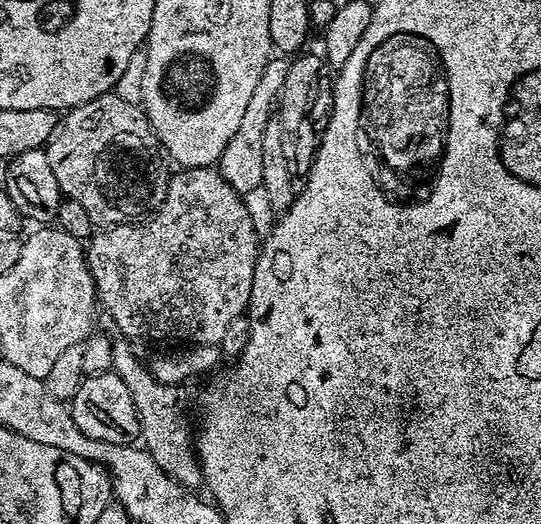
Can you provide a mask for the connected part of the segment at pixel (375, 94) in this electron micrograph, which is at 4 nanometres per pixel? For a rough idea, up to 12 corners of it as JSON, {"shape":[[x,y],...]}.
{"shape":[[416,30],[360,62],[358,156],[422,207],[448,84]]}

